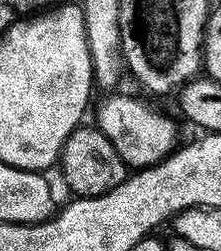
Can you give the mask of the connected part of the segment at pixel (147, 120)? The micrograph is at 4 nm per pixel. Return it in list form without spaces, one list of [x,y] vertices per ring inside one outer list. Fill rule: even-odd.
[[[108,93],[108,98],[99,102],[95,110],[94,125],[117,148],[121,160],[131,168],[153,166],[163,161],[168,154],[176,149],[175,126],[171,122],[162,122],[151,110],[146,110],[135,98],[127,94]]]

